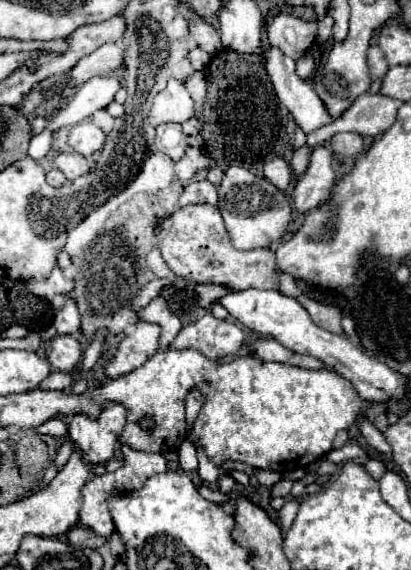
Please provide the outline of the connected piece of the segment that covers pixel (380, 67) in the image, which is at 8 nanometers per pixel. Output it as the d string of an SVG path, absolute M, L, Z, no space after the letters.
M375 44L369 46L369 70L371 70L371 76L377 76L377 78L381 78L387 70L387 62L383 58L383 52Z

